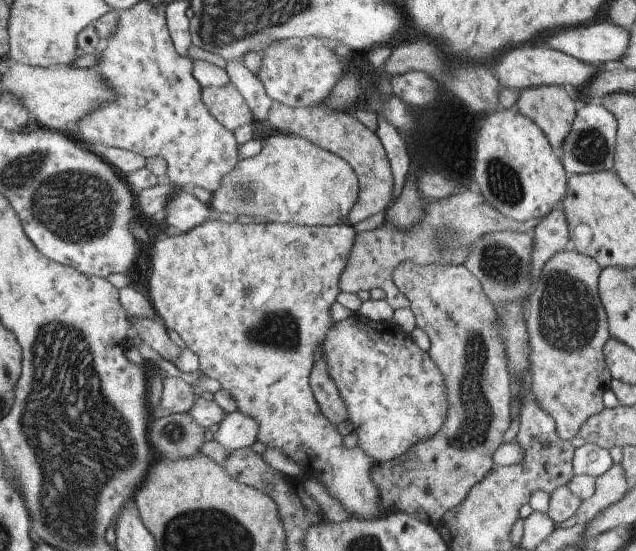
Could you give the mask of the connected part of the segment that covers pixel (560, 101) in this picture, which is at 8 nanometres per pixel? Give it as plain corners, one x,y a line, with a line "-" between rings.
533,86
522,89
516,101
516,108
529,116
558,150
572,131
575,114
573,100
565,89
563,86

